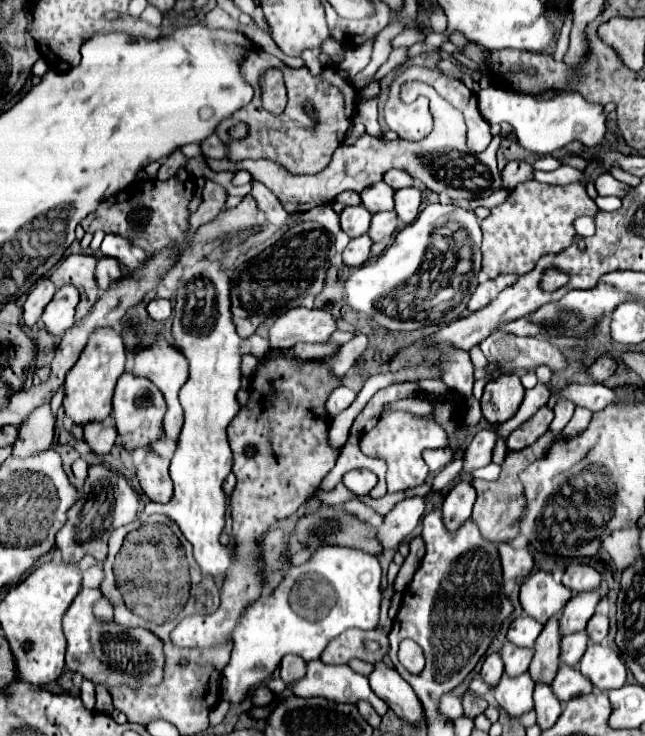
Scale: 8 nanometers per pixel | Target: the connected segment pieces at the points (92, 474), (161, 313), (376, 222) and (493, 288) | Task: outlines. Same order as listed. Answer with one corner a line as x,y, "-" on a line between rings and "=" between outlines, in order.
90,465
88,479
84,483
84,497
70,509
68,523
56,535
56,547
66,563
78,563
84,555
92,555
104,561
108,555
108,537
112,529
128,525
138,515
138,493
130,483
106,465
=
152,299
148,303
146,311
154,321
166,321
172,313
172,303
168,299
=
382,211
382,213
376,213
372,217
372,223
370,223
370,231
368,231
368,237
378,243
386,237
392,237
394,231
398,227
398,217
396,217
396,211
=
512,275
512,277
496,277
496,279
480,283
476,287
472,299
468,301
468,311
476,311
476,309
488,305
488,301
492,301
492,297
496,297
496,293
500,293
500,289
504,289
504,285
512,285
512,281
516,281
516,275

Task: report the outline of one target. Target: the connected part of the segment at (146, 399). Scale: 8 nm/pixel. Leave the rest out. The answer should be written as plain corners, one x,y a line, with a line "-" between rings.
124,373
116,383
114,397
112,397
112,417
114,427
120,435
120,443
126,451
134,451
140,447
150,447
164,435
162,419
166,415
166,401
160,389
148,381
146,377
136,377
132,373

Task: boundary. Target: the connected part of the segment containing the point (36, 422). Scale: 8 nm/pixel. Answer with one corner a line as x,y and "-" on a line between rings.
44,403
40,407
36,407
18,427
18,439
14,443
14,457
30,457
32,453
40,453
44,449
50,449
52,445
52,437
54,437
54,415
50,409
50,403

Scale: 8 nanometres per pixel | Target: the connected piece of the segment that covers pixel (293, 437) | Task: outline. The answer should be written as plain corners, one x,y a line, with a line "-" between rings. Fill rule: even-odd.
274,357
274,359
260,359
256,373
252,375
250,383
250,397
244,407
240,407
240,413
232,419
228,425
228,441
234,453
234,475
238,477
238,483
234,487
234,493
230,495
230,509
232,509
232,539
234,539
234,555
232,563
226,571
226,579
220,591
220,607
212,615
192,615
186,617
174,631
172,641
180,647
208,647
214,643
224,643
232,629
236,627
238,617
242,615
244,607
252,603
256,597
260,597
264,589
264,559
258,547
258,541
266,535
270,527
292,515
306,499
310,499
318,489
322,479
330,473
330,469
336,465
336,459
340,455
340,449
330,447
328,443
328,429
330,429
330,415
326,411
326,399
328,395
342,385
342,379
338,379
330,369
326,369
324,363
314,359
298,359
298,357
-
254,445
258,449
256,457
248,459
244,455
244,447

